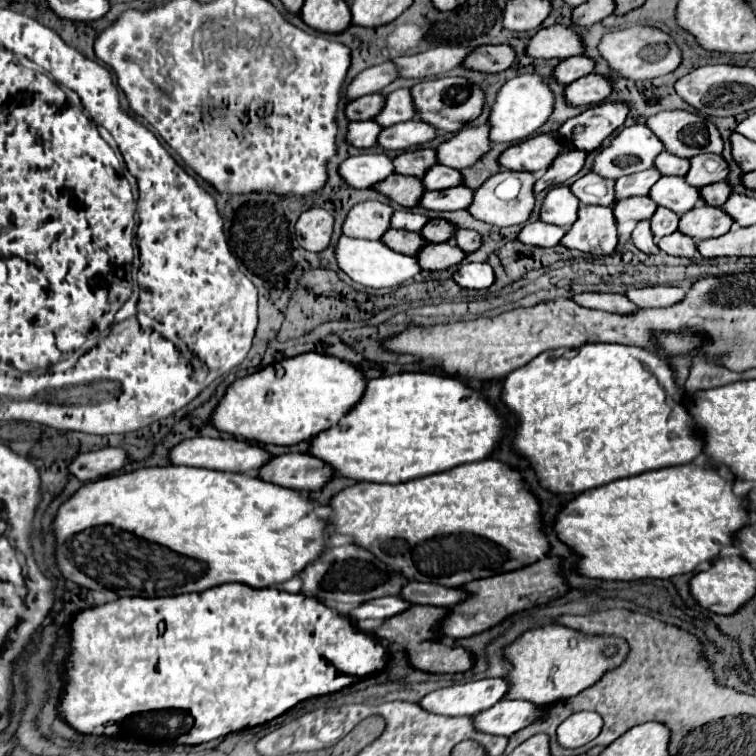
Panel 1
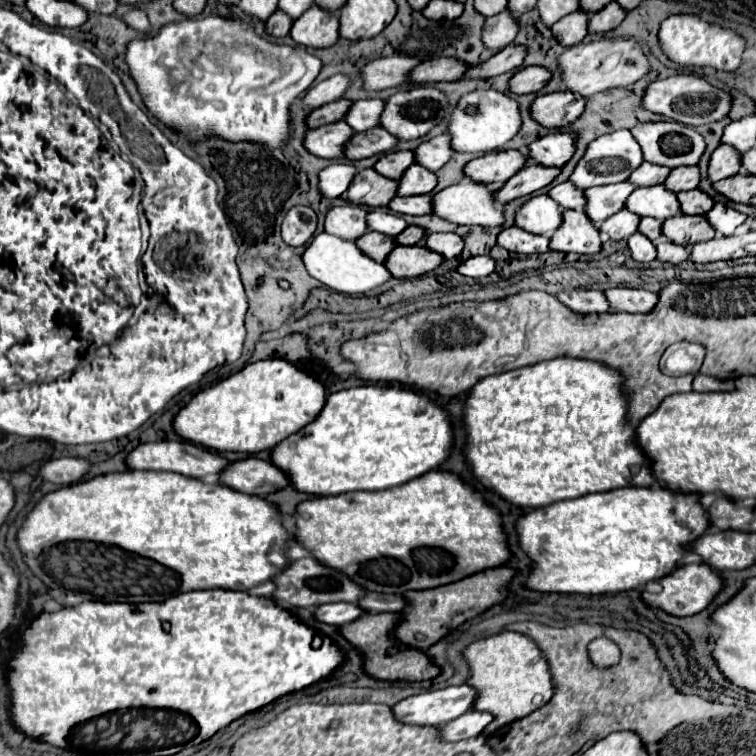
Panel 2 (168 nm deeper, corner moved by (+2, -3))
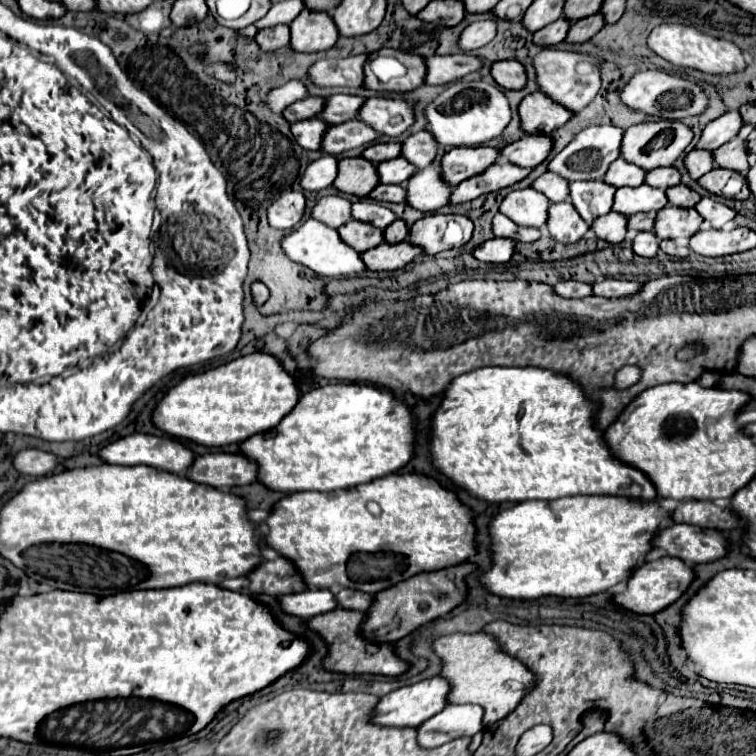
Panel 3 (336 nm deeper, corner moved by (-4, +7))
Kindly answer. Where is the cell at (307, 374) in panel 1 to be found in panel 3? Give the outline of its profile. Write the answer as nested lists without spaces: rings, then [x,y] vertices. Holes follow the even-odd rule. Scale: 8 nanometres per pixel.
[[[253,352],[249,356],[231,360],[223,366],[211,368],[207,372],[187,376],[183,382],[171,388],[167,396],[157,404],[153,412],[153,422],[163,432],[181,440],[191,440],[195,444],[203,444],[203,446],[241,444],[259,432],[273,430],[297,406],[299,398],[301,398],[301,390],[295,378],[281,366],[279,360],[273,354]]]

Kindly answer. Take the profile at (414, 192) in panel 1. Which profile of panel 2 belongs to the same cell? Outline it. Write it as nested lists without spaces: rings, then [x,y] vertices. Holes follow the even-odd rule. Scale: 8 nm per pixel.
[[[373,168],[355,174],[351,188],[343,194],[343,200],[361,206],[385,206],[397,192],[397,182],[377,174]]]

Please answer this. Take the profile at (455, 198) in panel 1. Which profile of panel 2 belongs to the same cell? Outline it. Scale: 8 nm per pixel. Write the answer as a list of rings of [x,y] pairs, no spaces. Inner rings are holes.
[[[431,194],[409,196],[409,198],[395,196],[391,200],[391,204],[387,204],[387,208],[393,210],[393,212],[397,212],[397,214],[411,214],[411,216],[431,214]]]

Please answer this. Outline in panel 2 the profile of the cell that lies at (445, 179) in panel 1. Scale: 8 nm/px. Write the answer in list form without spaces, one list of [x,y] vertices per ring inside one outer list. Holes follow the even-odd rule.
[[[411,164],[407,172],[403,172],[399,180],[397,194],[399,196],[417,196],[417,194],[429,194],[437,184],[437,178],[433,172],[419,164]]]

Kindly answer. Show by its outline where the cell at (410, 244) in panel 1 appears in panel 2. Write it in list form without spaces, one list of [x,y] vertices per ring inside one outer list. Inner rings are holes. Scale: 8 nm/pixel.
[[[365,232],[363,236],[359,236],[359,240],[355,240],[355,244],[363,254],[367,254],[367,256],[371,256],[371,260],[379,260],[379,262],[383,262],[387,258],[387,254],[395,248],[393,238],[383,236],[379,232]]]

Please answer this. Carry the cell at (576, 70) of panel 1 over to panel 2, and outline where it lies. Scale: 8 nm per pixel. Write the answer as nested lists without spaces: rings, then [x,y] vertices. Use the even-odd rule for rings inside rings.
[[[525,66],[521,70],[517,70],[511,78],[509,78],[509,92],[513,94],[531,94],[537,92],[539,88],[543,88],[543,84],[551,78],[551,72],[541,68],[541,66]]]

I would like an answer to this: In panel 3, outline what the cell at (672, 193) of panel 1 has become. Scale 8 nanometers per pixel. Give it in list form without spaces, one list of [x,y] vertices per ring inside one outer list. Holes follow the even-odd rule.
[[[641,184],[635,188],[629,188],[629,186],[617,188],[613,210],[621,212],[625,216],[633,216],[637,212],[659,212],[667,204],[669,204],[669,200],[667,200],[665,190]]]

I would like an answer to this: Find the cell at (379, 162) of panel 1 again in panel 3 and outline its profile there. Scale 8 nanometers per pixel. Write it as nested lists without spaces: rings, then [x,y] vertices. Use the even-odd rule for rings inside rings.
[[[331,154],[321,156],[319,160],[311,162],[305,170],[305,178],[301,178],[303,190],[323,190],[329,188],[337,178],[337,164],[339,160]]]

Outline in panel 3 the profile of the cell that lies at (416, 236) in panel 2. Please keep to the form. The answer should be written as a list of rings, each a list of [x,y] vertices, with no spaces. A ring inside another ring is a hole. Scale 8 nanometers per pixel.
[[[399,218],[397,222],[393,222],[391,226],[385,228],[385,240],[387,240],[389,244],[393,244],[393,242],[403,242],[407,236],[409,236],[409,226],[407,226],[407,222],[401,220],[401,218]]]

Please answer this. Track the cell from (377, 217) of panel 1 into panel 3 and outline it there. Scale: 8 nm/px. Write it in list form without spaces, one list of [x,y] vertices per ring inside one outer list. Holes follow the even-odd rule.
[[[325,196],[317,202],[317,206],[313,208],[313,218],[325,222],[327,226],[343,226],[347,222],[353,220],[351,216],[351,200],[343,198],[343,196]]]

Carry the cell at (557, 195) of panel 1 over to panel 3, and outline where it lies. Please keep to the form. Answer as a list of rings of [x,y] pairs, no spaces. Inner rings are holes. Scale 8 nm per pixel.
[[[533,188],[515,190],[503,202],[499,212],[511,218],[519,226],[543,228],[549,218],[549,198]]]

